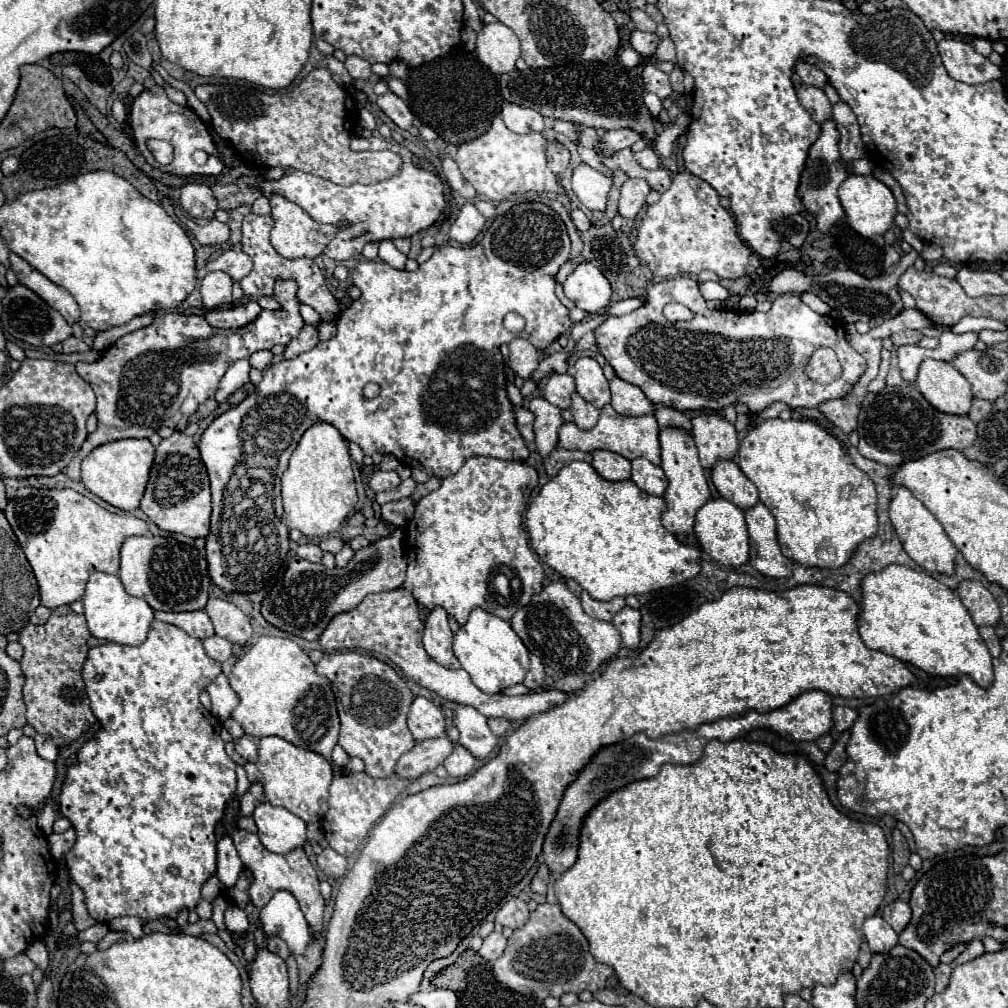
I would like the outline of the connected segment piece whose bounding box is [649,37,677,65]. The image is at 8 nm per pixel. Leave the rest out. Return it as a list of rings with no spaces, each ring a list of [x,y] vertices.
[[[665,37],[665,39],[661,41],[661,45],[657,47],[655,55],[651,55],[649,59],[651,59],[655,65],[659,65],[659,63],[663,63],[663,61],[671,61],[671,63],[675,63],[677,57],[675,57],[675,45],[673,45],[671,37]]]

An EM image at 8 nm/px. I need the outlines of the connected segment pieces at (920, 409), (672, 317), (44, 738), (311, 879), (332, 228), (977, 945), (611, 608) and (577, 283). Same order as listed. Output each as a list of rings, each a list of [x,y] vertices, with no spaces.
[[[915,385],[885,387],[879,393],[867,393],[859,413],[859,453],[887,467],[899,467],[905,461],[927,457],[941,449],[959,449],[973,445],[977,431],[967,415],[949,415],[937,411]]]
[[[669,303],[663,311],[663,315],[669,319],[669,321],[689,321],[693,319],[693,313],[685,307],[685,305],[679,305],[679,303]]]
[[[35,735],[35,747],[37,747],[37,753],[47,759],[47,761],[55,761],[57,757],[57,745],[53,743],[53,739],[49,735]]]
[[[235,831],[233,833],[233,843],[237,847],[237,853],[243,861],[245,867],[249,867],[253,871],[253,885],[249,889],[249,897],[251,897],[251,903],[255,907],[265,907],[269,903],[269,899],[275,895],[275,891],[291,891],[299,905],[301,905],[301,911],[305,913],[307,917],[307,923],[309,927],[313,929],[313,933],[319,933],[319,927],[321,927],[321,919],[323,919],[323,907],[325,907],[325,899],[319,891],[319,879],[317,879],[317,871],[313,869],[311,861],[307,859],[303,847],[297,847],[285,855],[277,855],[277,853],[271,853],[267,851],[259,837],[255,833],[249,833],[249,831]]]
[[[273,195],[269,201],[271,201],[271,217],[275,221],[271,229],[271,245],[275,247],[277,253],[281,253],[287,259],[299,259],[299,257],[313,259],[321,255],[329,245],[329,241],[337,235],[337,229],[341,229],[341,225],[323,225],[313,221],[299,205],[291,203],[283,195]]]
[[[975,939],[972,942],[968,943],[967,949],[964,951],[964,963],[971,961],[985,953],[985,948],[981,940]]]
[[[583,591],[581,593],[581,605],[583,605],[583,611],[589,617],[603,619],[603,621],[611,621],[615,617],[615,613],[625,607],[625,599],[623,597],[615,597],[611,601],[597,601],[587,591]]]
[[[591,263],[577,265],[563,283],[563,291],[567,299],[571,299],[577,307],[587,313],[599,313],[609,305],[611,299],[609,281]]]

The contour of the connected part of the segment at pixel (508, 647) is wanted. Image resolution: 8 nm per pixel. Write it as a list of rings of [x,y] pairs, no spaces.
[[[473,609],[467,623],[453,637],[453,651],[461,667],[469,673],[471,681],[485,693],[499,693],[505,687],[523,683],[529,671],[529,651],[517,633],[511,629],[509,621],[491,615],[483,609]]]

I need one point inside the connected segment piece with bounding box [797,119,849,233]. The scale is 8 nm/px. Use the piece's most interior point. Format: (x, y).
(824, 171)

